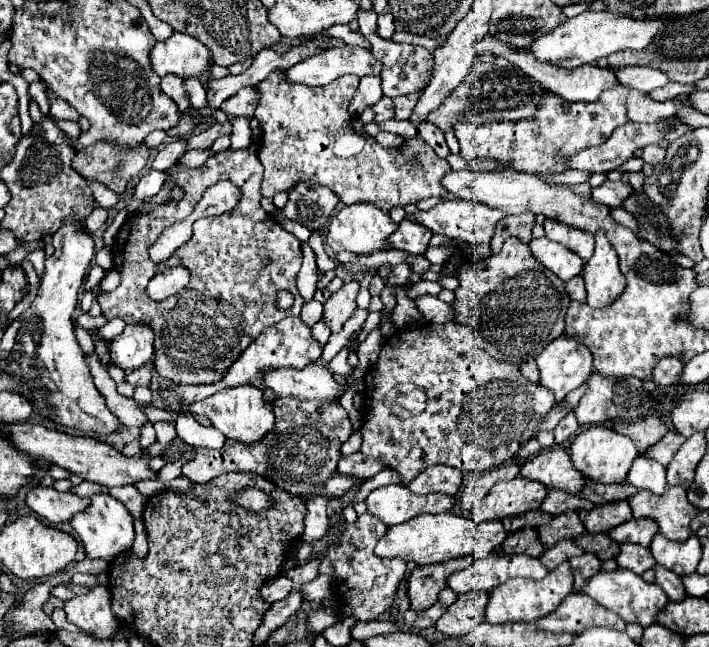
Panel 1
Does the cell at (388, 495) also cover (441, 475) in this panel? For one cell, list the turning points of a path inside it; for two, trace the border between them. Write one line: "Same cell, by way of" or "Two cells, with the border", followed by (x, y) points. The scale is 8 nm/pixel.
Two cells, with the border (408, 487), (409, 490), (413, 492), (413, 494), (427, 495), (440, 492), (443, 494), (447, 494), (447, 496), (452, 496), (455, 498)

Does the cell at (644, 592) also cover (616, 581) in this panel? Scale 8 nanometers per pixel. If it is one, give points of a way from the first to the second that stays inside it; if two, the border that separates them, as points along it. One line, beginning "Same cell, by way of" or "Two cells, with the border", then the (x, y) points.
Same cell, by way of (632, 582)

